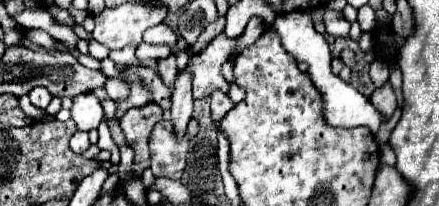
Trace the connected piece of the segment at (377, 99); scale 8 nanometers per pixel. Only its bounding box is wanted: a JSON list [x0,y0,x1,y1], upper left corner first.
[370,83,396,119]

